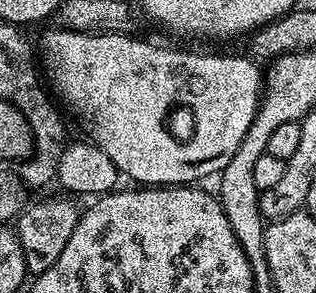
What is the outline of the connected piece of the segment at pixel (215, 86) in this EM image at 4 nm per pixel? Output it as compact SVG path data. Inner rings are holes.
M67 27L55 28L40 45L38 41L43 76L50 89L52 84L51 92L58 101L60 96L59 104L68 108L88 132L87 140L106 151L120 174L132 180L129 182L140 187L192 187L203 182L203 177L215 178L234 159L246 131L250 131L250 123L254 123L266 84L261 66L251 56L187 53L184 49L151 45L126 33L79 33Z

